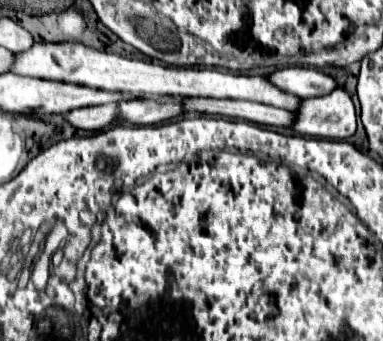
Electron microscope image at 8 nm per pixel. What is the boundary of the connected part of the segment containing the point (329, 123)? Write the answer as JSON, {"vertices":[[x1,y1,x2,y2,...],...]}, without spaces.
{"vertices":[[342,88,326,96,302,100,290,128,302,136,344,140,356,132,356,112,352,98]]}

